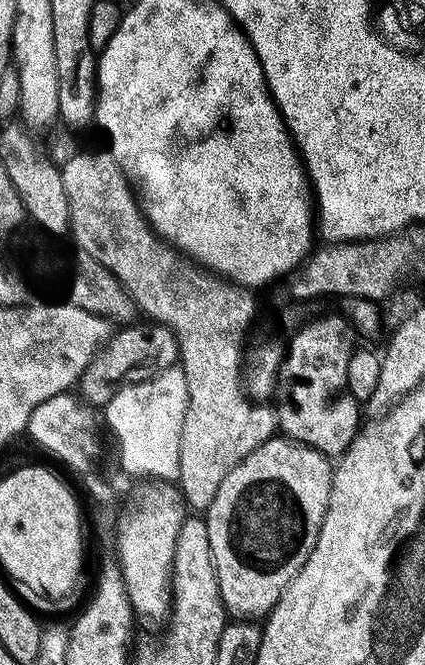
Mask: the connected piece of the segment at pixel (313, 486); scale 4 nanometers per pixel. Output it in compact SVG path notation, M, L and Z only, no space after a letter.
M277 434L246 454L246 458L222 478L214 502L206 509L206 519L220 601L229 617L250 621L267 617L282 590L296 579L298 570L302 570L306 558L310 558L310 550L314 550L318 542L318 530L322 530L322 518L326 518L326 506L330 502L333 471L334 464L329 457Z

